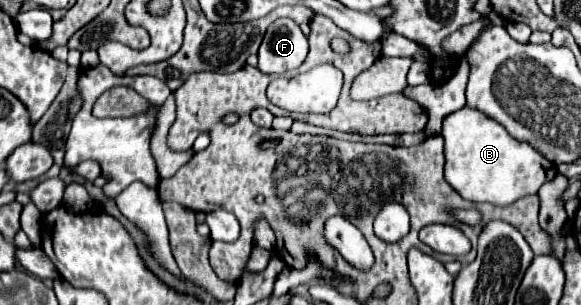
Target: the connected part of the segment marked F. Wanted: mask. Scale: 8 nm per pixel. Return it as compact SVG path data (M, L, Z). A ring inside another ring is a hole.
M290 18L272 22L258 50L258 70L262 74L282 74L298 68L308 54L308 40Z

